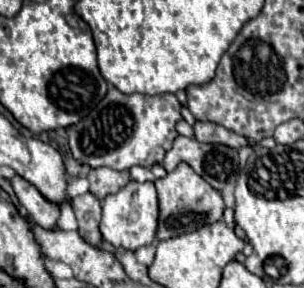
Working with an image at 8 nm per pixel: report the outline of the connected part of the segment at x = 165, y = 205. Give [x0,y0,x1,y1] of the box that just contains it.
[154,163,224,239]

